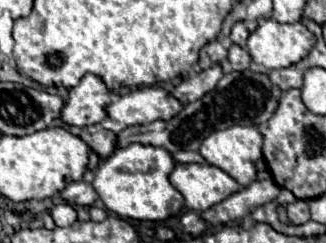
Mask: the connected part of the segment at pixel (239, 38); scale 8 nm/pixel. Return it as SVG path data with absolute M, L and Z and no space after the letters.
M237 22L233 28L231 28L231 42L233 44L237 44L237 46L241 46L241 48L247 48L247 38L249 38L249 30L247 30L247 26L243 24L243 22Z

